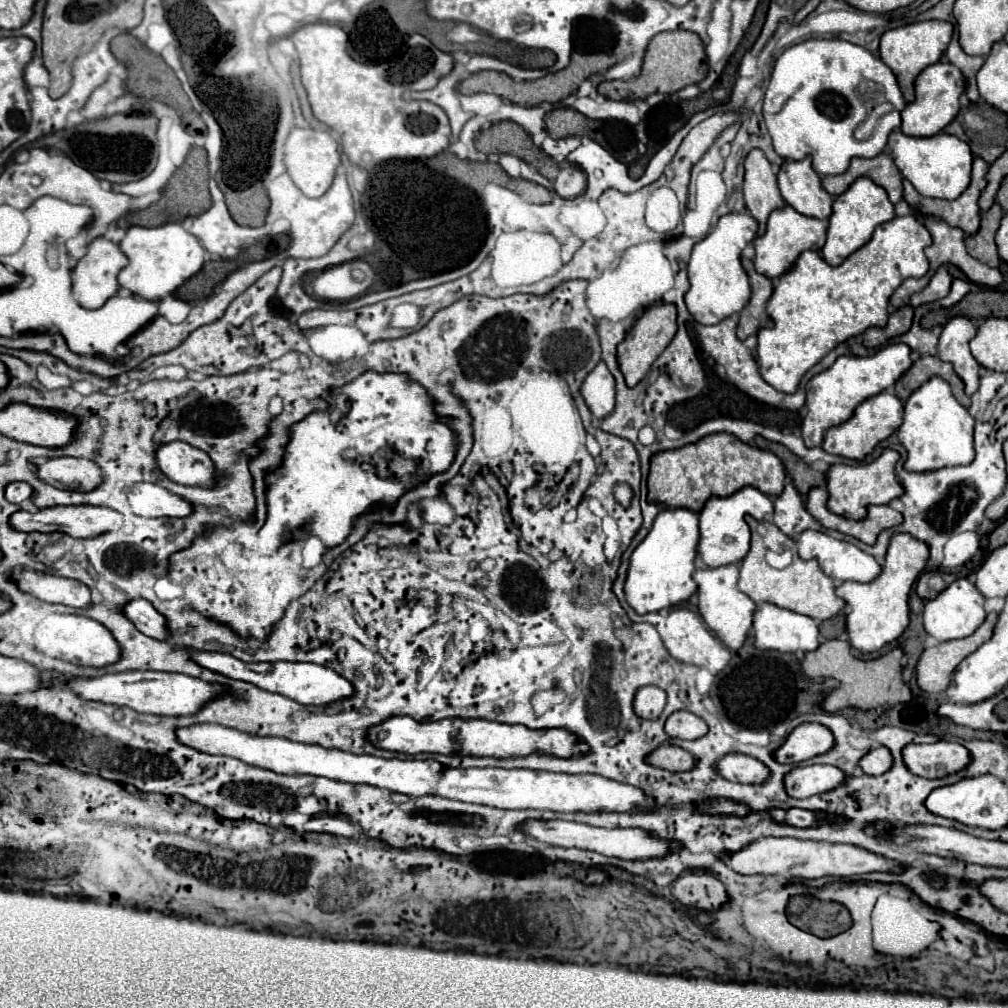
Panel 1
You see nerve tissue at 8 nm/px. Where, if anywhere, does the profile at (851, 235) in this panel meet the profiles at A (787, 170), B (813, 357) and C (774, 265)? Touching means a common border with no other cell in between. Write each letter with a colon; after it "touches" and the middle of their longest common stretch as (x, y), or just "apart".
A: touches (831, 209)
B: touches (858, 248)
C: touches (826, 236)

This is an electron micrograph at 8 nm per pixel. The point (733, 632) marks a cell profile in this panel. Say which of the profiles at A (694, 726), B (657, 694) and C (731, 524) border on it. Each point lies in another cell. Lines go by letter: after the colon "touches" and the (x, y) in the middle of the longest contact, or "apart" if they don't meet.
A: apart
B: apart
C: touches (727, 564)

